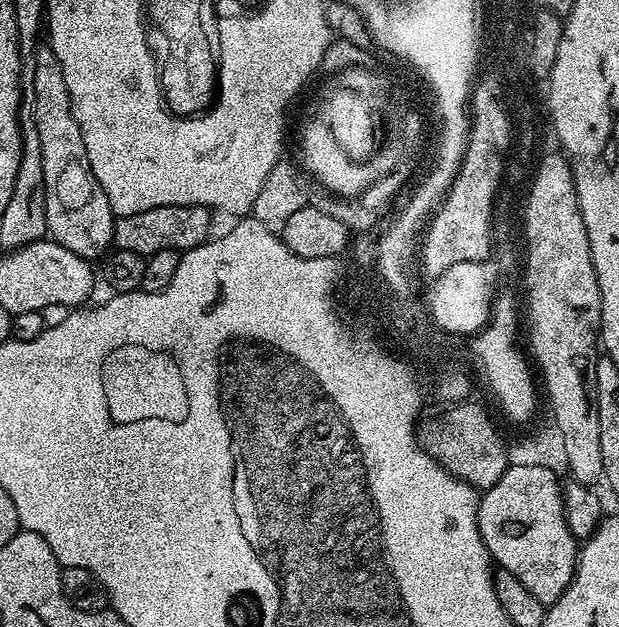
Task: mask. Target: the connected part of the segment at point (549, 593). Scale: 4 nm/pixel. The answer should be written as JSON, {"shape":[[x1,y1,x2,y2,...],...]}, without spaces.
{"shape":[[509,464,507,471,489,489,483,490,480,497,480,510,476,522,480,528,482,539,493,562,503,572,514,575,538,595,538,599,546,607,552,605,566,591,576,574,578,560,578,538,570,531,564,518,564,495,561,482,556,482,557,474,546,467,516,466]]}

